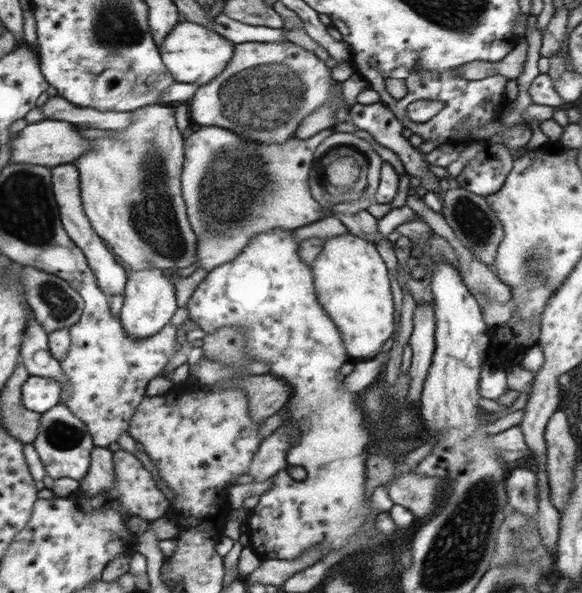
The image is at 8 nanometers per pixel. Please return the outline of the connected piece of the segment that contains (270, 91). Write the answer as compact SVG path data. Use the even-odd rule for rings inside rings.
M283 40L278 42L269 42L269 43L261 43L252 41L249 43L239 43L233 45L233 59L229 61L229 65L225 67L224 71L220 73L219 76L216 77L215 80L209 81L207 85L203 85L201 87L197 88L197 91L195 94L193 94L193 97L189 99L189 113L190 117L192 118L193 124L198 124L199 127L201 126L213 126L213 127L220 127L232 130L233 133L241 133L241 137L248 138L249 141L253 142L266 142L271 145L271 143L277 143L277 145L283 145L285 141L289 141L291 137L296 137L295 133L297 133L297 129L299 129L299 125L303 119L311 113L315 112L315 109L319 107L319 105L323 105L327 103L327 101L335 101L335 107L337 107L337 110L335 110L335 122L343 123L347 121L347 119L351 119L351 114L349 114L349 111L353 104L359 103L359 101L350 100L349 97L347 97L344 94L343 91L343 84L342 84L342 90L335 90L335 86L333 86L333 83L337 85L338 81L333 80L331 77L331 68L329 68L324 60L321 60L313 51L309 51L308 49L305 49L301 47L300 45L297 45L293 42Z

